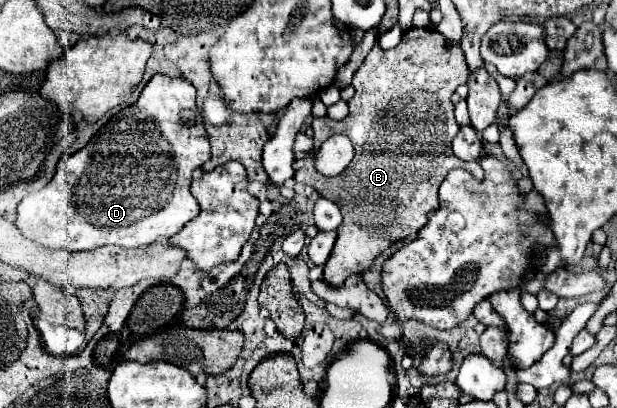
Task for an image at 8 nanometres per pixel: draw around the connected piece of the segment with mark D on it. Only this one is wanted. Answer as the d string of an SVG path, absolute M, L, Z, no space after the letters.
M154 75L140 99L112 115L84 149L60 161L52 181L40 191L24 197L18 205L16 227L24 237L50 247L84 251L104 245L144 247L160 237L176 235L190 219L200 213L190 193L192 171L210 159L210 141L196 107L196 89L184 77Z

